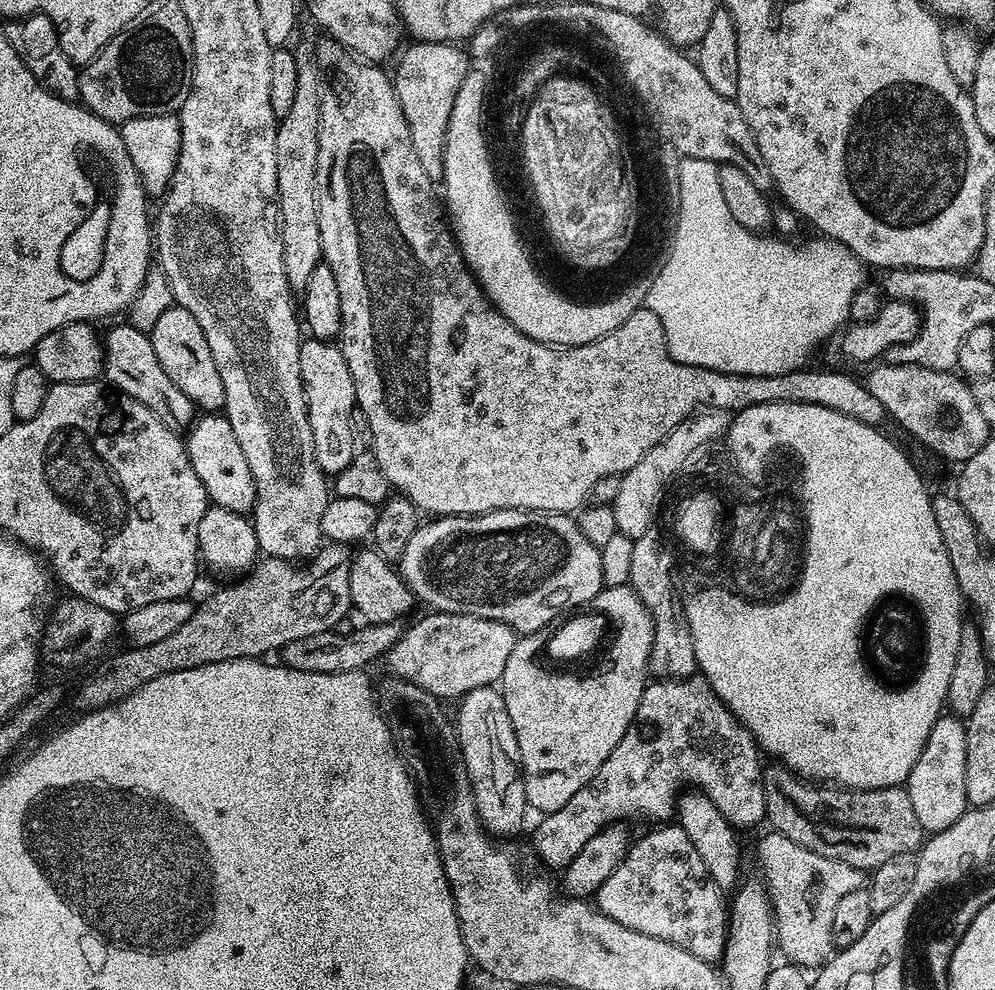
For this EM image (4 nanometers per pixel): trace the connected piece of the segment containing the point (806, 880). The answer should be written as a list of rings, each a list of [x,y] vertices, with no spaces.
[[[780,832],[768,833],[756,844],[756,856],[764,871],[762,883],[768,889],[772,901],[772,918],[776,926],[776,944],[785,961],[801,969],[816,970],[833,955],[832,931],[834,930],[834,909],[842,894],[863,888],[866,884],[865,869],[855,868],[846,862],[814,854],[806,846],[798,846]]]

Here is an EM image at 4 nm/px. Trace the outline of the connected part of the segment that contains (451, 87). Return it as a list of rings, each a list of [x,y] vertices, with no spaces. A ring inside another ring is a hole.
[[[412,42],[404,53],[399,53],[400,61],[396,64],[396,72],[394,71],[392,85],[398,98],[398,106],[402,106],[406,126],[410,130],[410,142],[414,142],[414,154],[418,154],[418,162],[422,162],[422,170],[426,170],[426,178],[433,182],[443,181],[444,142],[450,110],[458,94],[458,86],[462,86],[470,71],[469,53],[464,53],[460,48],[463,47],[452,42]]]

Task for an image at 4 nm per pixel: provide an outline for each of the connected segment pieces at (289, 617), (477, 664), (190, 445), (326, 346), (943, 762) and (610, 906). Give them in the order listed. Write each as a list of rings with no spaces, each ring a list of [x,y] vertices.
[[[327,543],[311,557],[307,570],[301,573],[297,563],[277,556],[263,557],[239,579],[240,582],[216,591],[201,604],[197,603],[190,619],[179,630],[174,630],[174,634],[162,638],[162,642],[101,659],[76,688],[72,704],[77,713],[93,712],[125,700],[146,682],[162,678],[167,672],[190,670],[210,662],[262,658],[298,638],[331,631],[338,619],[352,608],[349,574],[352,554],[348,550],[347,545]]]
[[[430,612],[400,635],[399,641],[384,655],[387,671],[422,686],[439,700],[459,699],[472,689],[495,685],[504,672],[517,635],[496,619]]]
[[[204,414],[201,417],[186,432],[186,447],[194,474],[202,478],[202,486],[206,486],[208,499],[215,507],[251,513],[256,501],[254,478],[250,466],[246,466],[246,454],[242,454],[234,430],[230,430],[228,417],[223,414]]]
[[[311,338],[305,339],[301,343],[298,366],[302,370],[304,404],[308,408],[308,421],[314,438],[314,458],[326,474],[341,472],[355,458],[358,451],[356,440],[352,437],[352,412],[354,416],[356,391],[354,390],[354,378],[350,378],[350,366],[346,366],[346,358],[335,343]]]
[[[942,714],[934,722],[934,730],[930,730],[930,738],[926,738],[926,746],[922,746],[922,754],[918,754],[918,762],[914,762],[914,770],[910,770],[906,781],[910,794],[910,802],[914,805],[914,815],[924,828],[925,833],[941,832],[962,814],[970,805],[966,798],[966,724],[959,716]]]
[[[656,826],[641,840],[633,839],[616,869],[596,891],[594,903],[602,914],[633,928],[690,950],[710,965],[724,959],[726,900],[708,877],[706,862],[679,826]]]

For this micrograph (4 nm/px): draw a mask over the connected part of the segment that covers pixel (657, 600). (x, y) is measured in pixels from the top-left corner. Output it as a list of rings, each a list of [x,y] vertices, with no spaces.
[[[642,534],[637,540],[632,541],[634,546],[634,554],[630,557],[630,578],[628,584],[636,591],[638,598],[642,598],[642,602],[646,606],[646,610],[650,612],[658,612],[658,628],[654,628],[654,642],[652,649],[648,655],[648,670],[653,677],[656,678],[672,678],[677,674],[692,674],[697,671],[696,655],[694,654],[694,638],[690,638],[690,626],[688,625],[688,617],[683,616],[681,612],[677,612],[679,604],[672,600],[671,588],[668,584],[668,568],[662,563],[665,561],[662,553],[659,552],[655,545],[655,537],[652,534]]]

